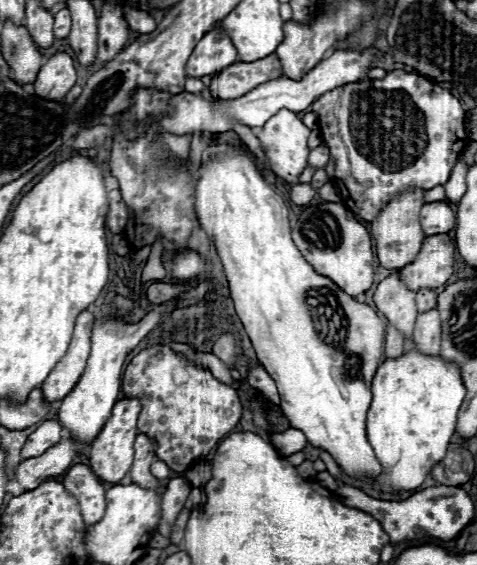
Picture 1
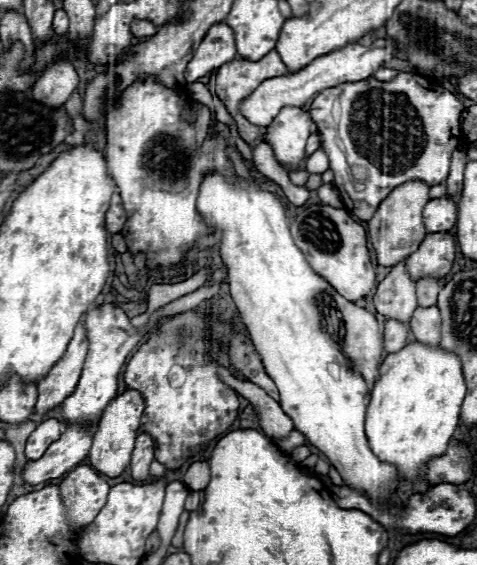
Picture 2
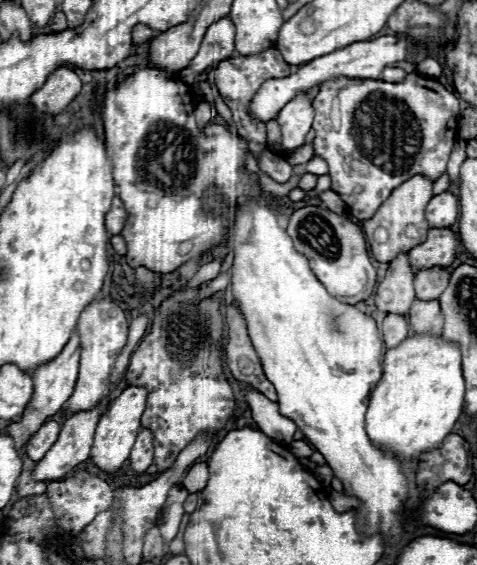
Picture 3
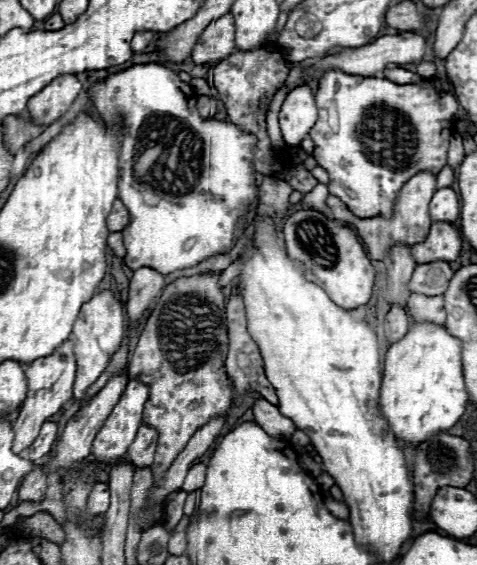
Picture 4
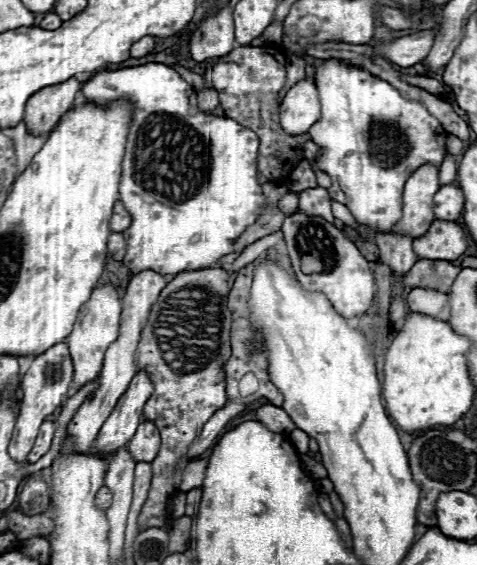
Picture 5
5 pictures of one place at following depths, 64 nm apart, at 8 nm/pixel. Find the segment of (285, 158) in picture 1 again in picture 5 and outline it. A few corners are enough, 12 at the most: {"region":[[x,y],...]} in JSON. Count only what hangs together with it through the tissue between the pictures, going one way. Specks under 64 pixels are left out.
{"region":[[312,78],[296,82],[280,104],[288,134],[304,134],[320,118]]}

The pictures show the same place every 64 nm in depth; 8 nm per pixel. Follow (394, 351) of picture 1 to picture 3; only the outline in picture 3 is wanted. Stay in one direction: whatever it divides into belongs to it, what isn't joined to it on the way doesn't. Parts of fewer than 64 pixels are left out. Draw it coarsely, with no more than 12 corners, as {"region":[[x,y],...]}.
{"region":[[388,314],[382,324],[388,348],[410,334],[408,318]]}

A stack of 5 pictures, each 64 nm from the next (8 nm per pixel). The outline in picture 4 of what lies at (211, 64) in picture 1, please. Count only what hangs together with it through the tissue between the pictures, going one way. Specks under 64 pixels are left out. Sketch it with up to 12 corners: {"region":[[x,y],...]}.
{"region":[[232,14],[212,20],[200,34],[192,60],[216,62],[232,54]]}

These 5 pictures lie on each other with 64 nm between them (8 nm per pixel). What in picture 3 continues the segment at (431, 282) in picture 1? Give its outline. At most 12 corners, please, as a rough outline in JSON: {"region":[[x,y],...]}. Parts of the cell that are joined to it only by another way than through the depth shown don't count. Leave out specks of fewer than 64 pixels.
{"region":[[430,230],[424,244],[408,252],[414,270],[450,266],[458,236]]}

